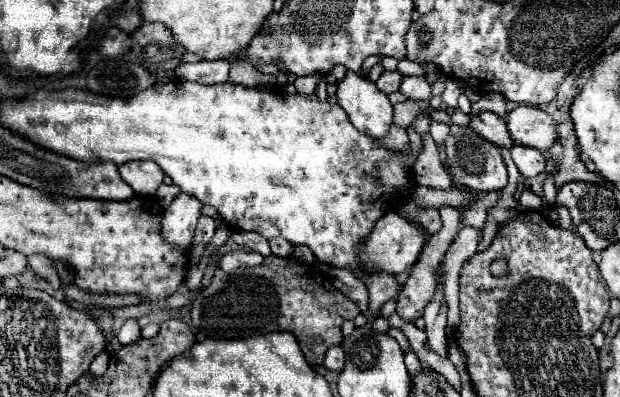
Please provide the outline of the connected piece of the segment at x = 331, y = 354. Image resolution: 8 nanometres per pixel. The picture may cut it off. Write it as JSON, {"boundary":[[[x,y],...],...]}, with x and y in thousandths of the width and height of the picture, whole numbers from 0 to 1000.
{"boundary":[[[532,874],[529,884],[526,884],[526,899],[523,899],[523,924],[529,929],[529,935],[548,935],[552,924],[555,924],[555,884],[552,884],[552,874]]]}

